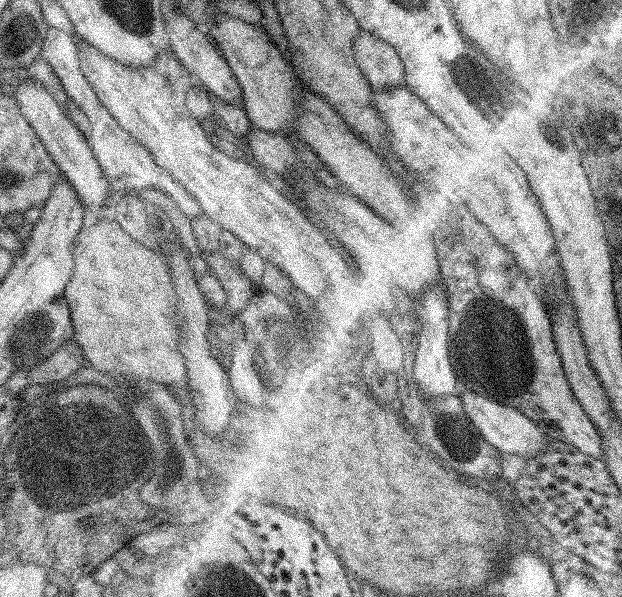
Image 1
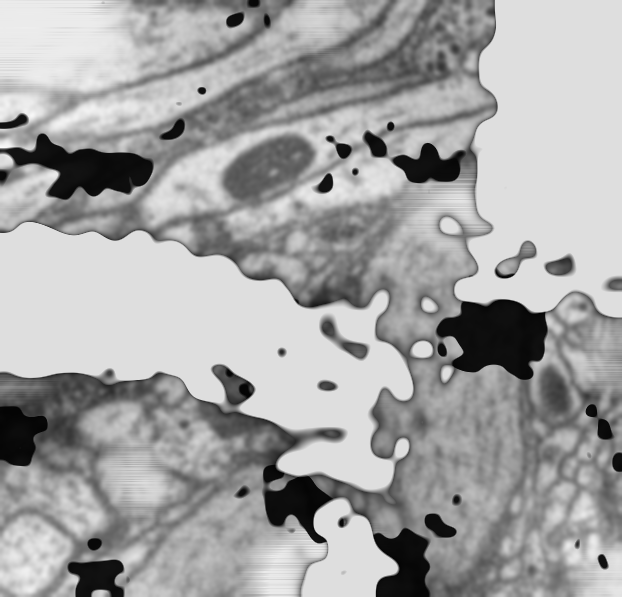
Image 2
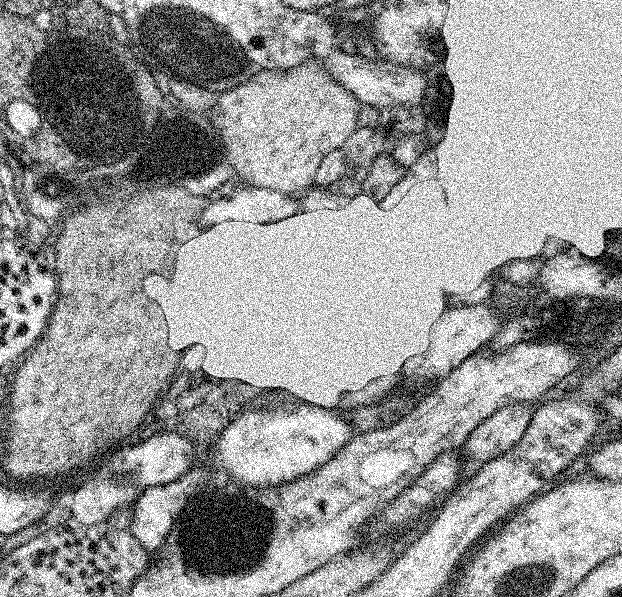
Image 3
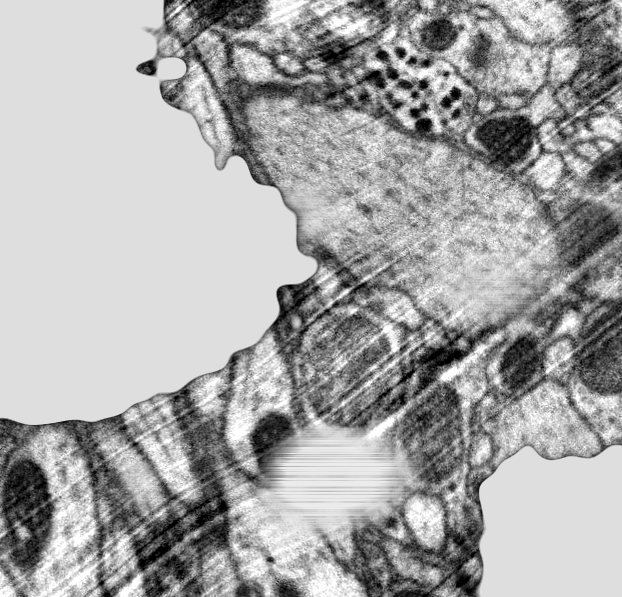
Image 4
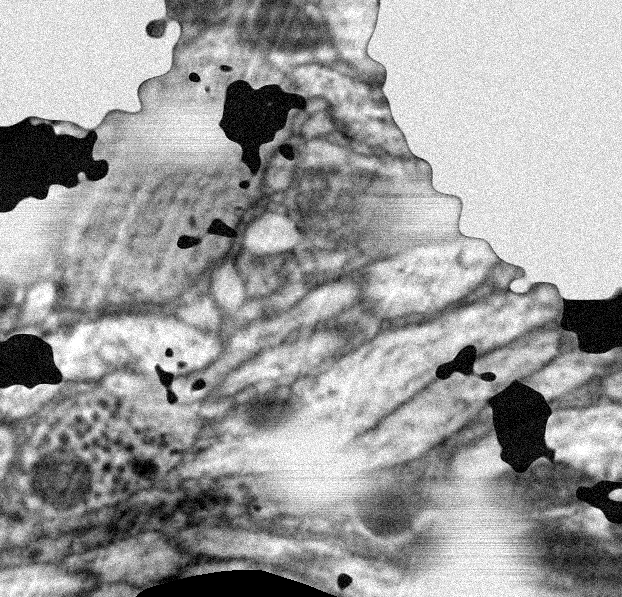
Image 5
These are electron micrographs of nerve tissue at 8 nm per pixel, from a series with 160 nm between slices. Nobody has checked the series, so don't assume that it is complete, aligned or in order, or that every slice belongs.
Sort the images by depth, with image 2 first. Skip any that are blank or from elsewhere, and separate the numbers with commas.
2, 4, 5, 3, 1

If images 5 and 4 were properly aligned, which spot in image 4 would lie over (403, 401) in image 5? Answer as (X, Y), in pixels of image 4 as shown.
(134, 428)

